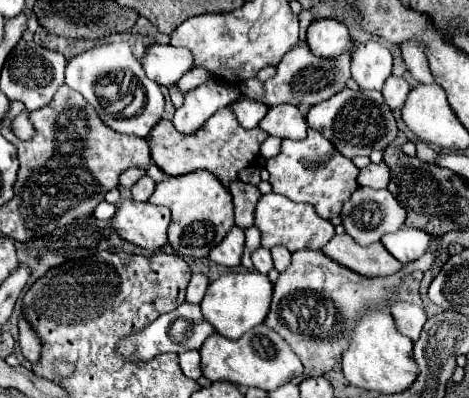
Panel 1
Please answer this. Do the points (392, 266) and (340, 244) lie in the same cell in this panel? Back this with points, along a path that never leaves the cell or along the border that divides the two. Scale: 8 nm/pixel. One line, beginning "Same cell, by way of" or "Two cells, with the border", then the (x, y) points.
Same cell, by way of (368, 255)

